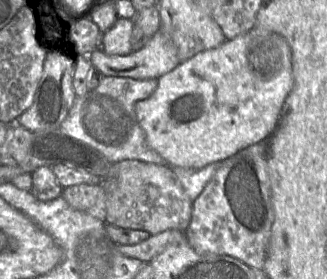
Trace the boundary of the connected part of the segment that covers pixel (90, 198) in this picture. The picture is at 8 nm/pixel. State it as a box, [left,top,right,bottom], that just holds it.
[62,184,106,222]

